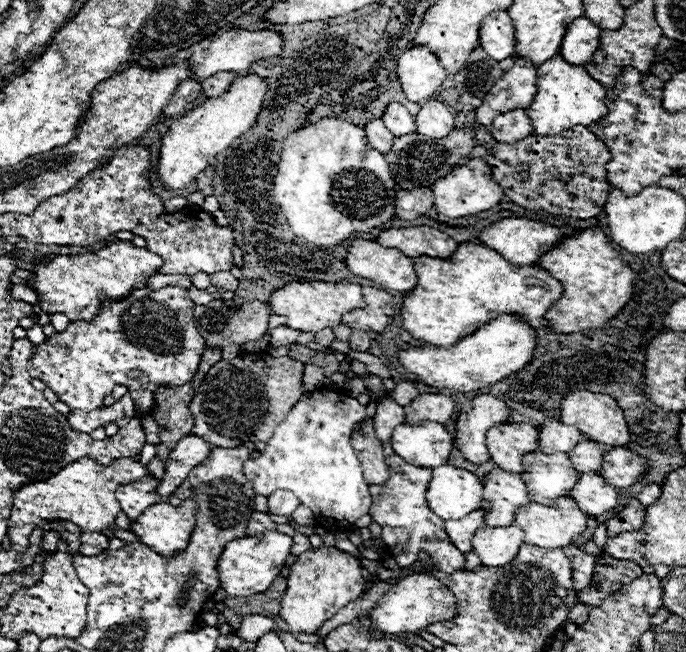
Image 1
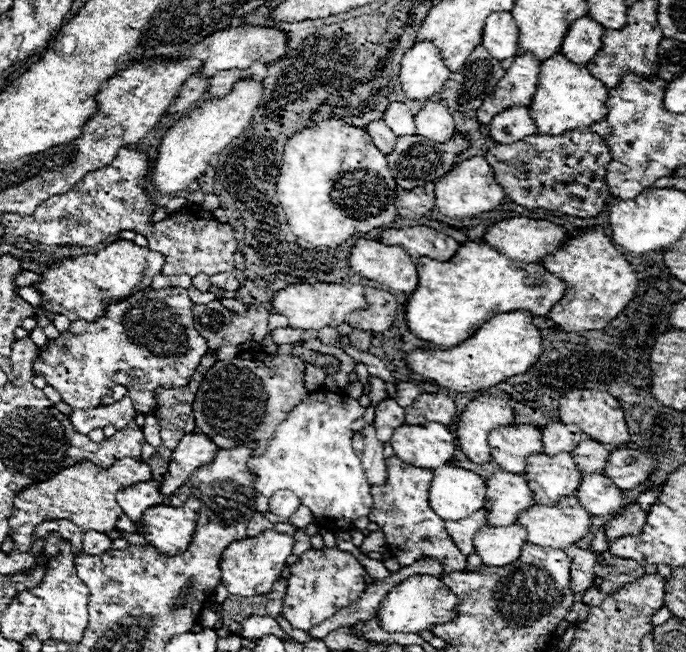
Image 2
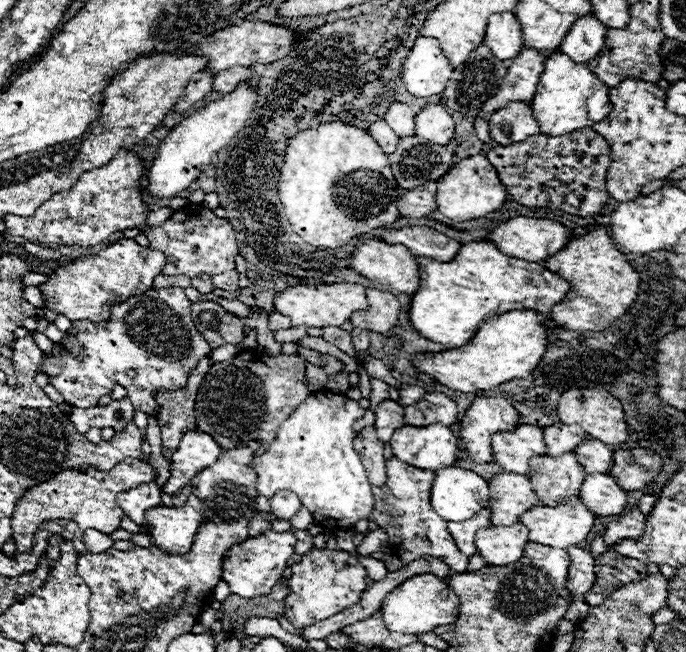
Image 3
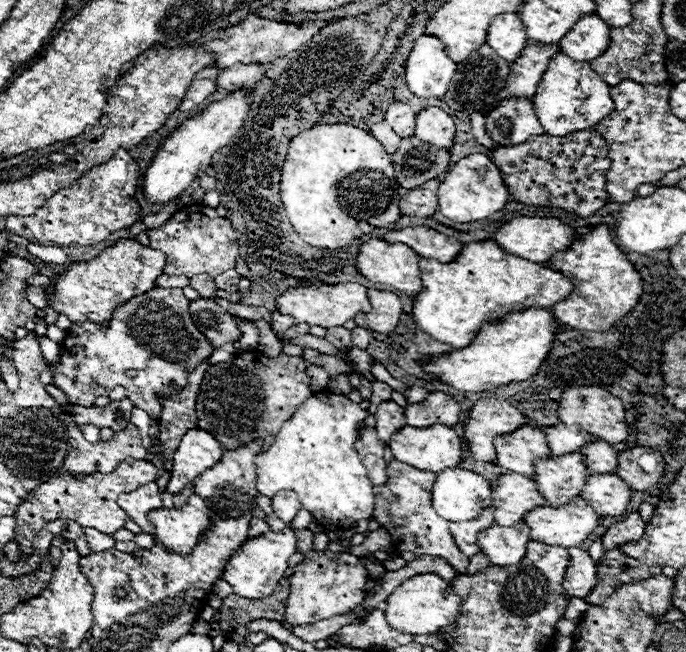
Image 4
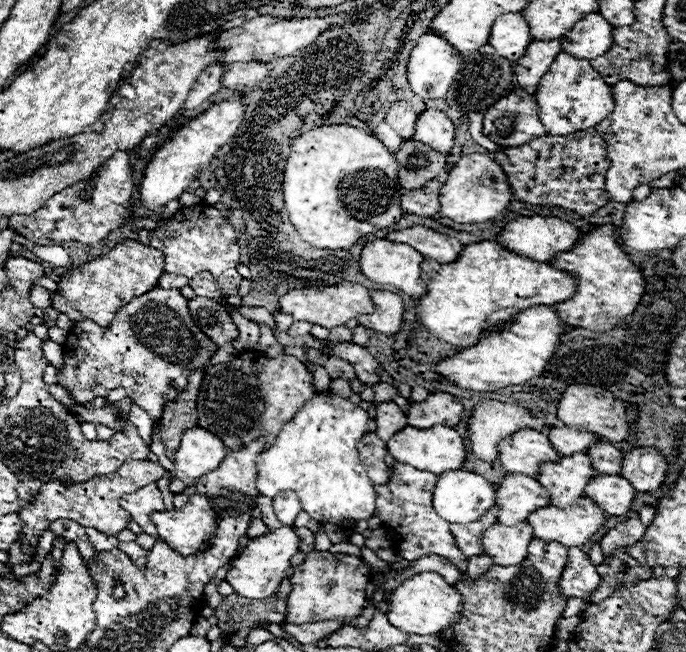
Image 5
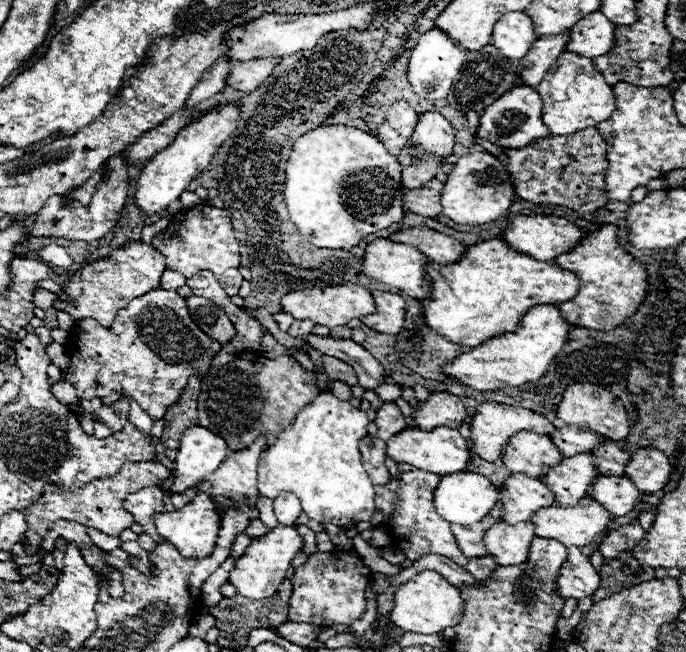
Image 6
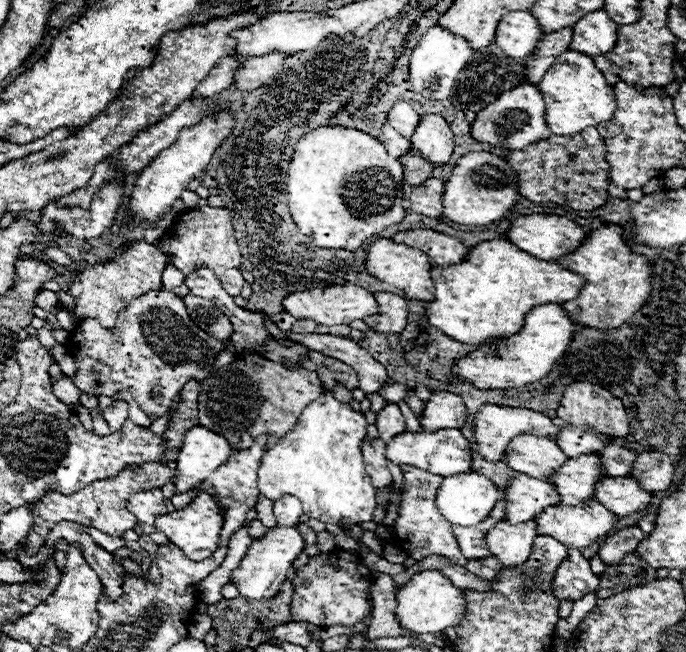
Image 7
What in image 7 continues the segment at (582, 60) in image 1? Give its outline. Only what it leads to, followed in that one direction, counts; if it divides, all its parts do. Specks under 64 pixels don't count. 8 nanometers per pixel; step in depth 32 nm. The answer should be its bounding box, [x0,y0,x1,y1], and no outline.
[570,10,618,56]

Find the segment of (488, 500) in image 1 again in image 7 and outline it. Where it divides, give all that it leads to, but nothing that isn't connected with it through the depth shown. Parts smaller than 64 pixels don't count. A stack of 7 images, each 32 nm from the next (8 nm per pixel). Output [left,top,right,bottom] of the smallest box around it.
[506,474,560,524]

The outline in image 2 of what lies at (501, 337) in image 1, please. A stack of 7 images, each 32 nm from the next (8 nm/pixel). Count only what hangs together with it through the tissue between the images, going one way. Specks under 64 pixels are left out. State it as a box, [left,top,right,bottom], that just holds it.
[406,312,542,392]

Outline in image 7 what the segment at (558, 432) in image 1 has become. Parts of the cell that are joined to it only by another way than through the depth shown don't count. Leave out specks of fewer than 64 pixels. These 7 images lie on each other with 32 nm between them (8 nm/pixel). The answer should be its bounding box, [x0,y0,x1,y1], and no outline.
[556,428,612,458]

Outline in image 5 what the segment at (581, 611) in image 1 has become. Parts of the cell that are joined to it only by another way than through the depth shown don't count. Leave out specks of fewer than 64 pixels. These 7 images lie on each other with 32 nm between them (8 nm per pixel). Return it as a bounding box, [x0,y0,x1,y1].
[562,598,584,618]

